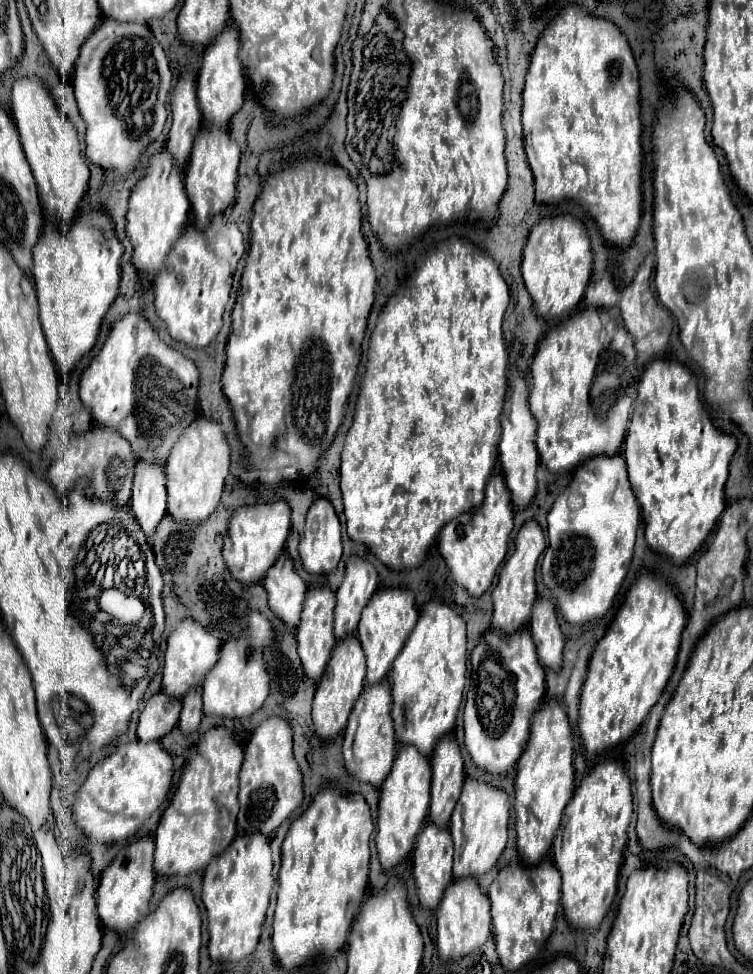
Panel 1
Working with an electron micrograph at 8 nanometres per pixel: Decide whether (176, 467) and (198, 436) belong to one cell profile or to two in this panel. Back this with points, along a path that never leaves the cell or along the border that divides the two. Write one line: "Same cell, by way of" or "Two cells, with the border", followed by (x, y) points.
Same cell, by way of (192, 455)

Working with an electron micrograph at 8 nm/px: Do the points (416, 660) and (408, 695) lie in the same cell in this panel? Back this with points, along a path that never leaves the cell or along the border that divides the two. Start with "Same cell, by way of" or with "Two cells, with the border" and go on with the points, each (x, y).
Same cell, by way of (412, 678)

